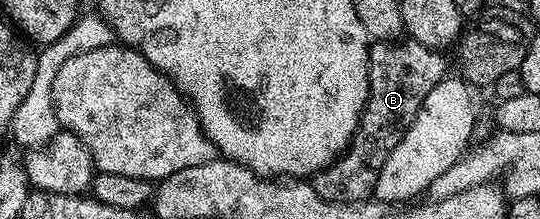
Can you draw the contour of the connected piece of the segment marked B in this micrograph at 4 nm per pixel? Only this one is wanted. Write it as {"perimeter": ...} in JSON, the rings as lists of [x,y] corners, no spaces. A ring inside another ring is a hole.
{"perimeter":[[[411,38],[399,42],[376,42],[368,49],[368,100],[360,115],[360,125],[347,148],[324,169],[311,177],[310,183],[322,198],[330,202],[354,203],[373,195],[376,174],[386,158],[402,142],[404,132],[414,122],[426,94],[449,75],[443,51],[422,46]]]}

